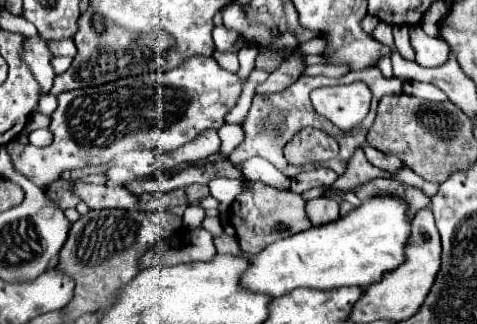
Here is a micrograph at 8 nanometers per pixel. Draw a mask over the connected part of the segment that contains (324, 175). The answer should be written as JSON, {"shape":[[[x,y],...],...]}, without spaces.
{"shape":[[[324,167],[302,171],[302,173],[299,173],[292,179],[292,187],[290,189],[296,191],[296,193],[302,193],[302,191],[307,191],[314,187],[320,187],[322,185],[330,186],[338,177],[334,171]]]}

